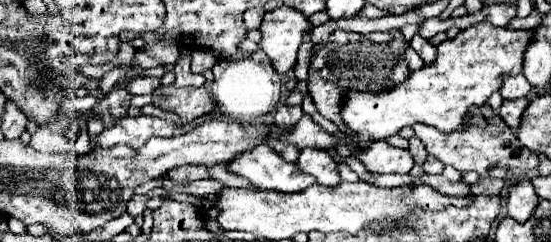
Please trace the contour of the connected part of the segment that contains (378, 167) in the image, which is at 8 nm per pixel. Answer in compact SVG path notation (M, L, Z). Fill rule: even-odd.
M376 141L366 151L360 149L356 157L372 173L410 173L414 167L414 159L408 149L396 149L386 141Z

